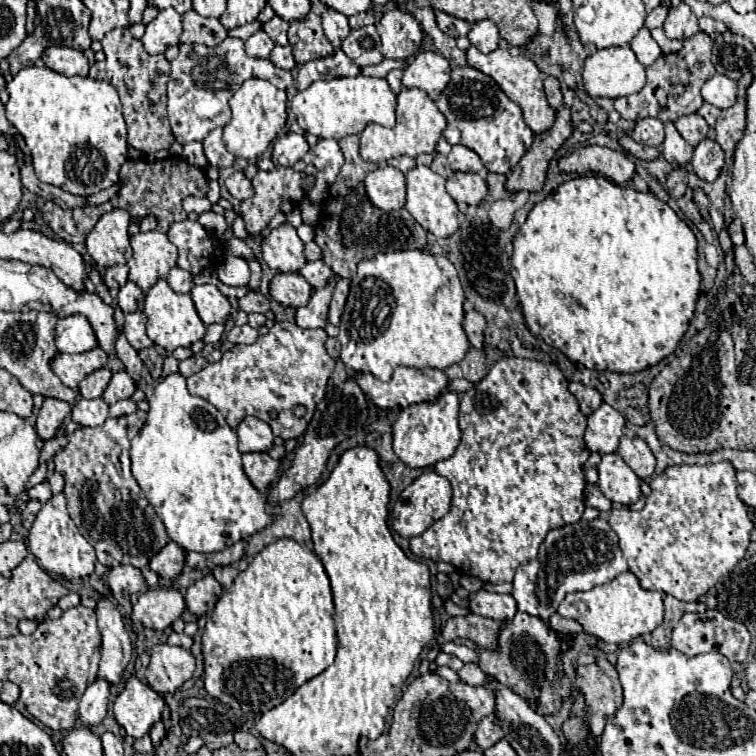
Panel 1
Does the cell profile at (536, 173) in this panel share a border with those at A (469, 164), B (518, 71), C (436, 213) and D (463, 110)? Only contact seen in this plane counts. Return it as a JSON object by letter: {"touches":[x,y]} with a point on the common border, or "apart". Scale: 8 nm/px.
{"A":"apart","B":{"touches":[549,127]},"C":"apart","D":{"touches":[523,155]}}

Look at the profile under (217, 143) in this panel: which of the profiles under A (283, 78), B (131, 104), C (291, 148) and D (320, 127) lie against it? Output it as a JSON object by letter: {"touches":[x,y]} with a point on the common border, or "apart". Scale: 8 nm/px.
{"A":{"touches":[210,131]},"B":"apart","C":"apart","D":"apart"}

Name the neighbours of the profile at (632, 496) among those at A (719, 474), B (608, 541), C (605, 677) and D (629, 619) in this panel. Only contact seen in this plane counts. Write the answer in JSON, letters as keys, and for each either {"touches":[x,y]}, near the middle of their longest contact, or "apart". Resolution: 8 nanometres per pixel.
{"A":{"touches":[620,504]},"B":"apart","C":"apart","D":"apart"}

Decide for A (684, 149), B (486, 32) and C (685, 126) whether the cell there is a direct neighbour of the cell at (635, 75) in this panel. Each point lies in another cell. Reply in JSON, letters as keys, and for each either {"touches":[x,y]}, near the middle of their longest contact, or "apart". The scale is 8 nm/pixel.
{"A":"apart","B":"apart","C":"apart"}

